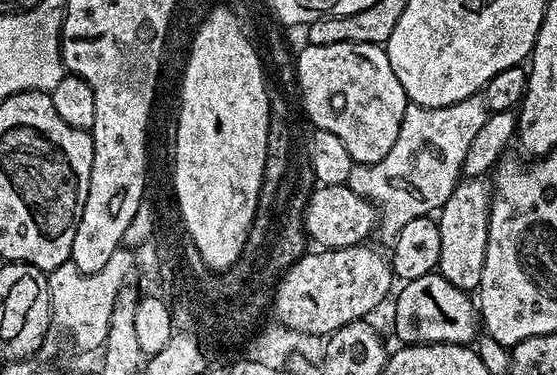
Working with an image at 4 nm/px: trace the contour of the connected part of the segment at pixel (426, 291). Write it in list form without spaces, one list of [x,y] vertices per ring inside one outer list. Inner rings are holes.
[[[436,271],[423,279],[404,282],[392,302],[393,333],[398,342],[407,345],[469,345],[479,333],[477,309],[469,297],[466,290],[447,283]]]

